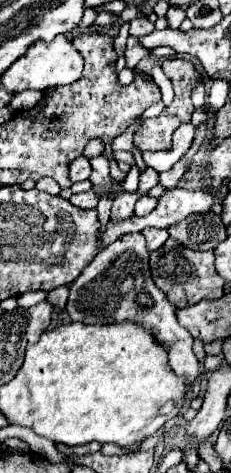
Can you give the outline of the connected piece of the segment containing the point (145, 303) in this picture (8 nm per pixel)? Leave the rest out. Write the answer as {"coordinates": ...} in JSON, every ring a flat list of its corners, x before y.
{"coordinates":[[126,234,102,252,98,252,98,256,72,282,66,312,74,322,84,324,110,324,132,320,144,326,162,344,168,346,170,368,178,376,186,376,190,382,194,382,200,374,200,364,192,352,192,336,184,326,178,324,176,308,166,300,164,292,156,288,150,276,148,256,150,252,146,248,146,238,142,234]]}

